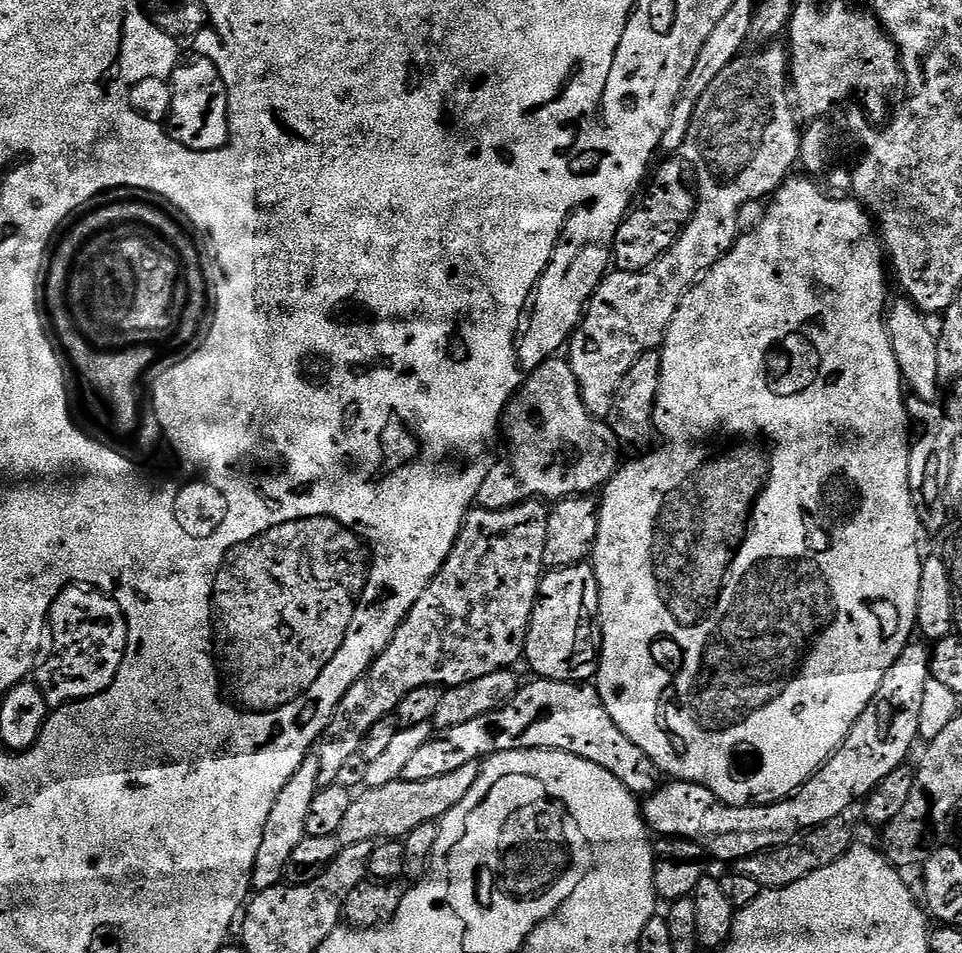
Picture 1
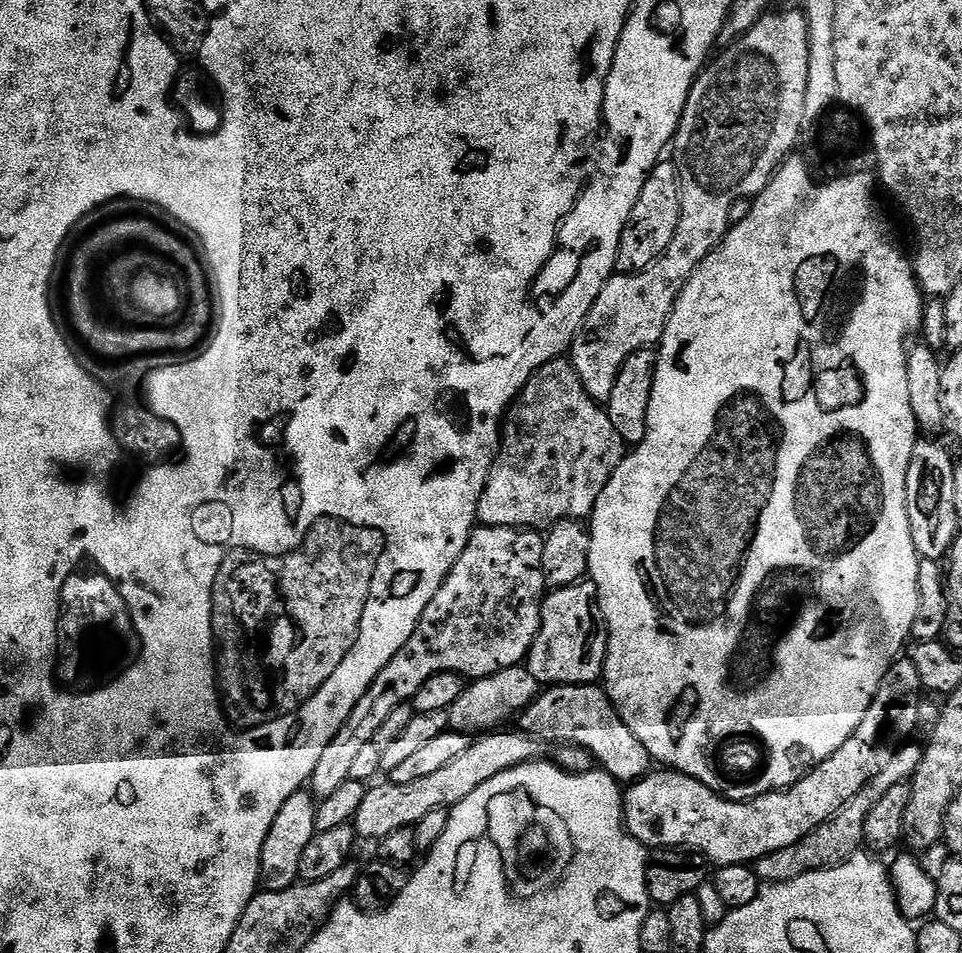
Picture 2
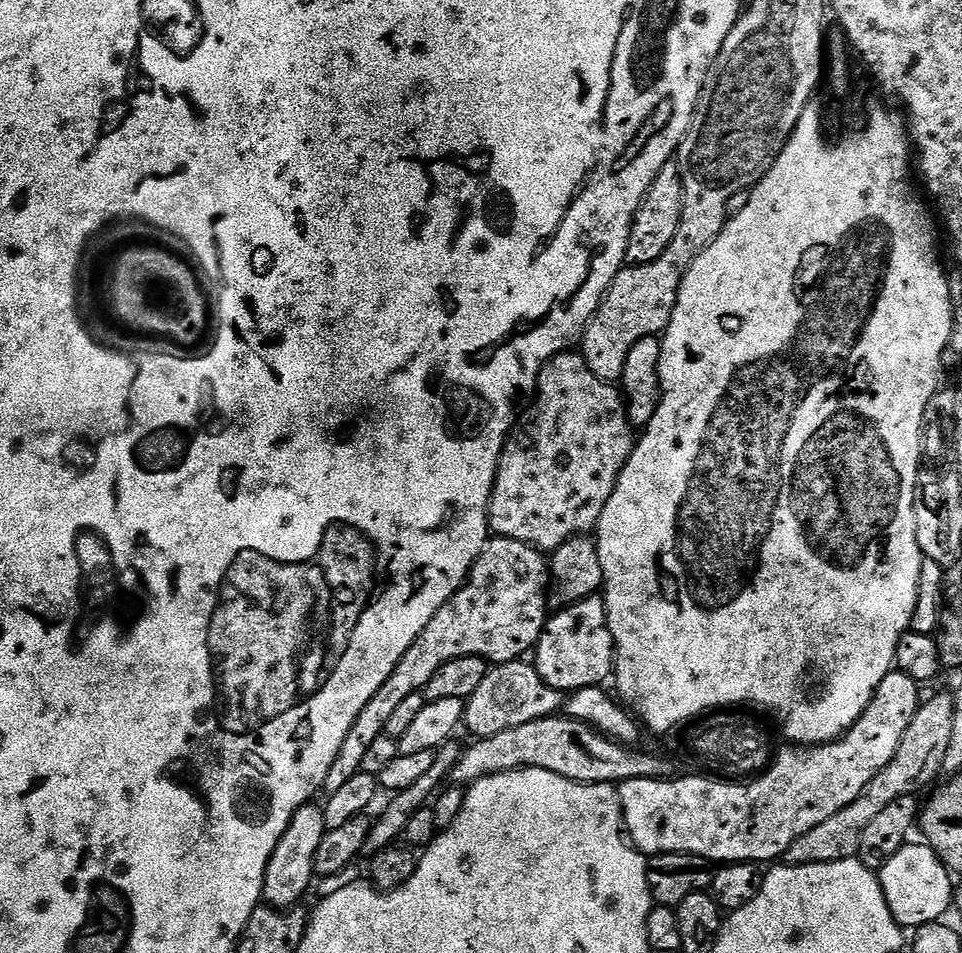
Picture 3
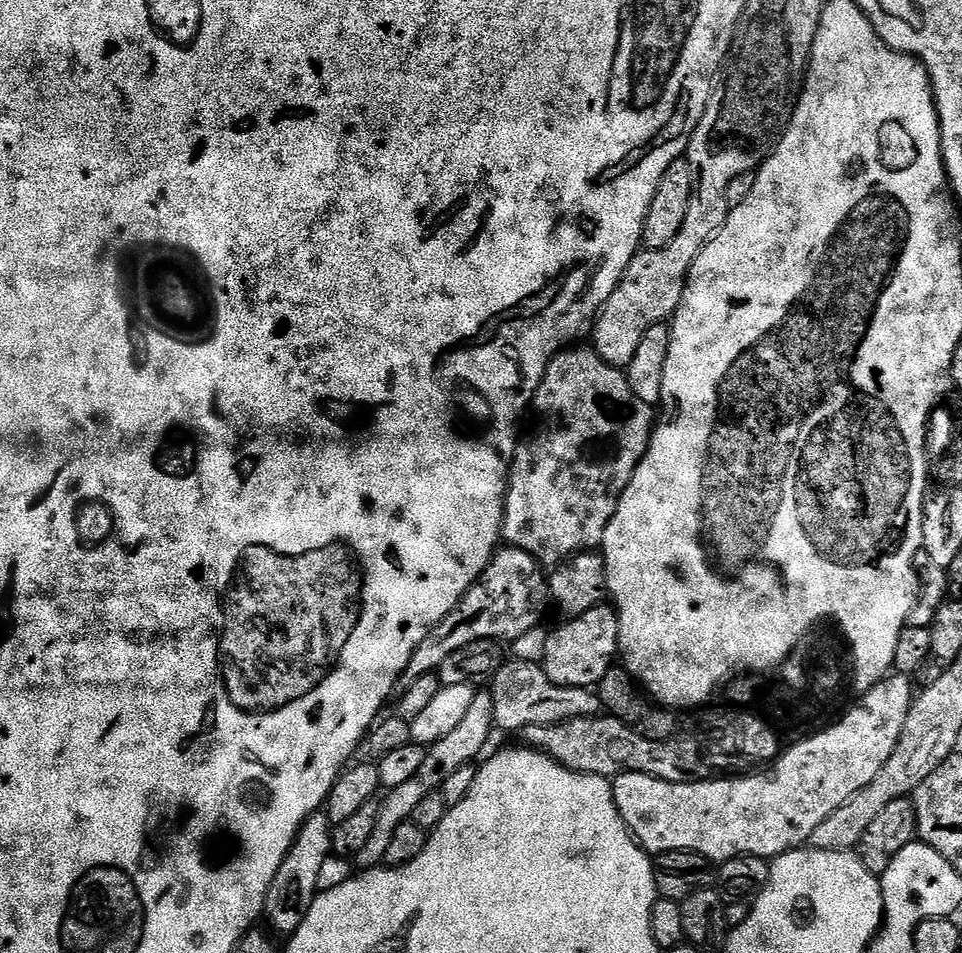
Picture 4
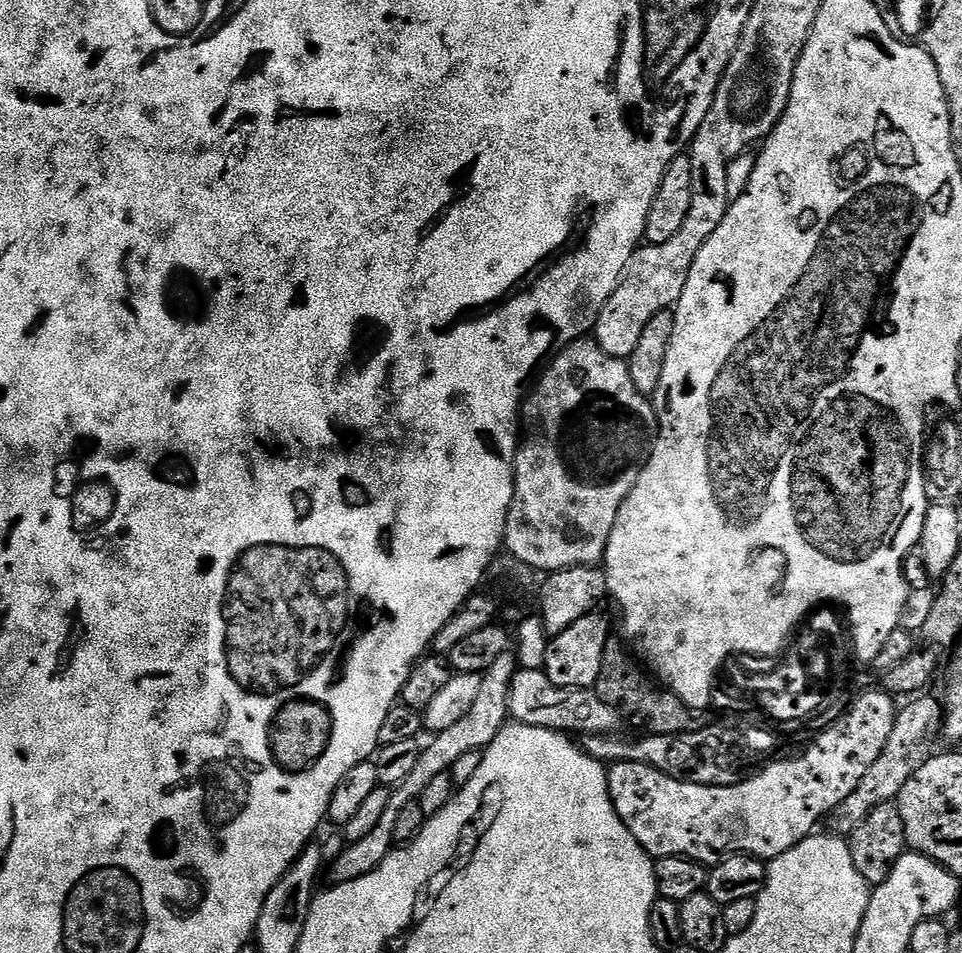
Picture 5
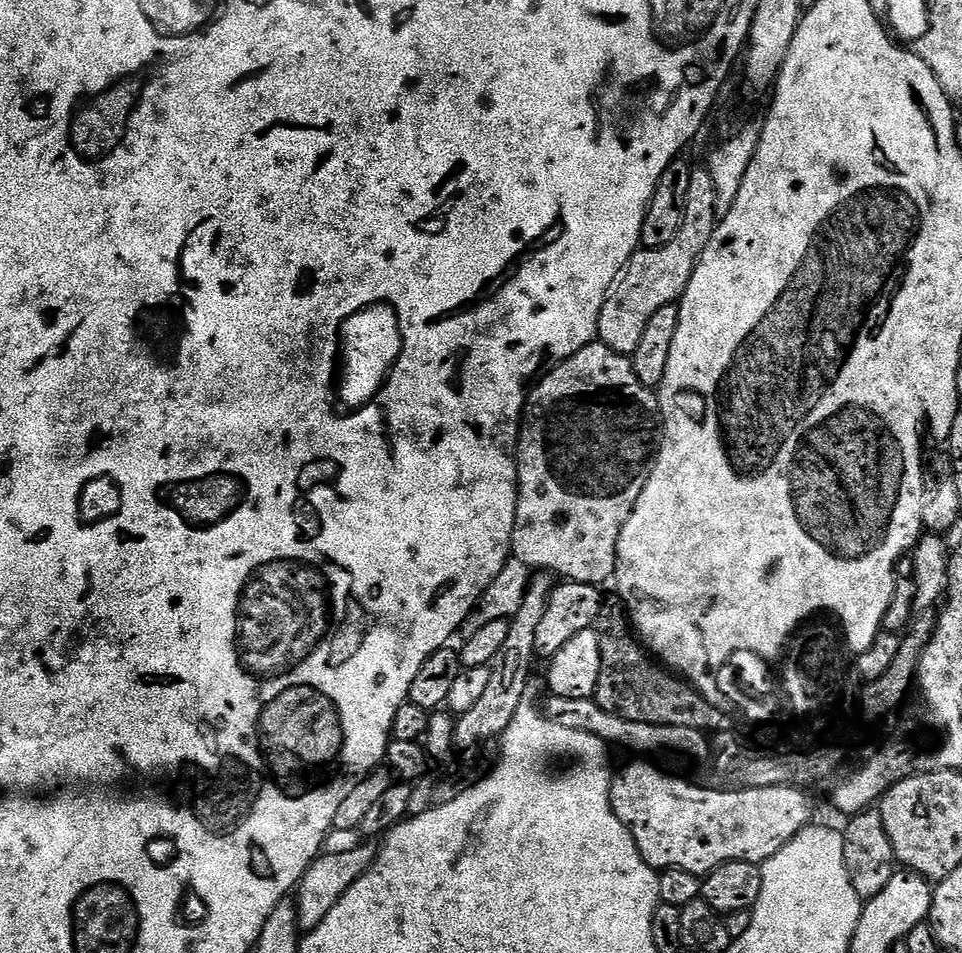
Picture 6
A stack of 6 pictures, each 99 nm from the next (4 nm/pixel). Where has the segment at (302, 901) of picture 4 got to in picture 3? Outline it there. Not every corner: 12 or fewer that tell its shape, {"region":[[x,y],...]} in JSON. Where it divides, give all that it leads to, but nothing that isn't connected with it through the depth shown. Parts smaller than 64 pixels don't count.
{"region":[[309,802],[274,846],[265,905],[297,907],[314,881],[312,859],[328,831]]}

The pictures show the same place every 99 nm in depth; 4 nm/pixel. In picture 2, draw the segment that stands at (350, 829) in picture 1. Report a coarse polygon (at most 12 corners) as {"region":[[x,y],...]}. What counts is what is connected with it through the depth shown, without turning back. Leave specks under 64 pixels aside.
{"region":[[493,730],[435,774],[369,787],[354,821],[361,841],[455,808],[506,770],[550,757],[593,771],[571,742]]}

